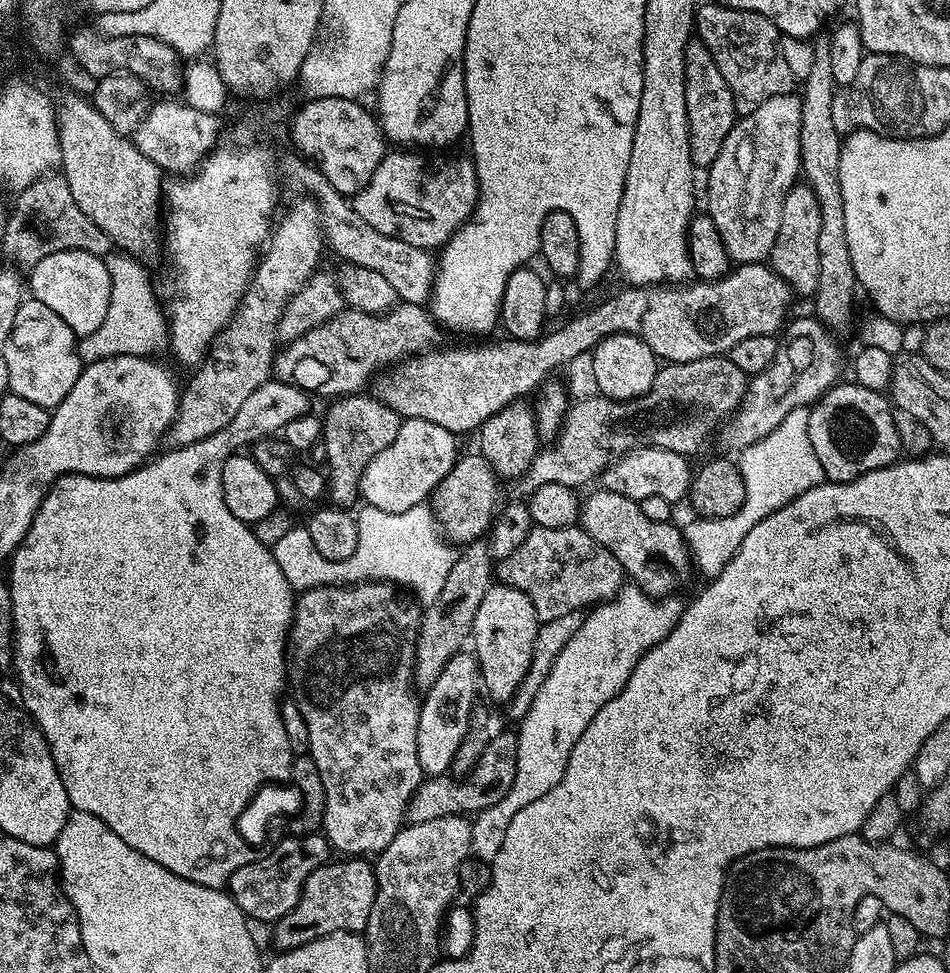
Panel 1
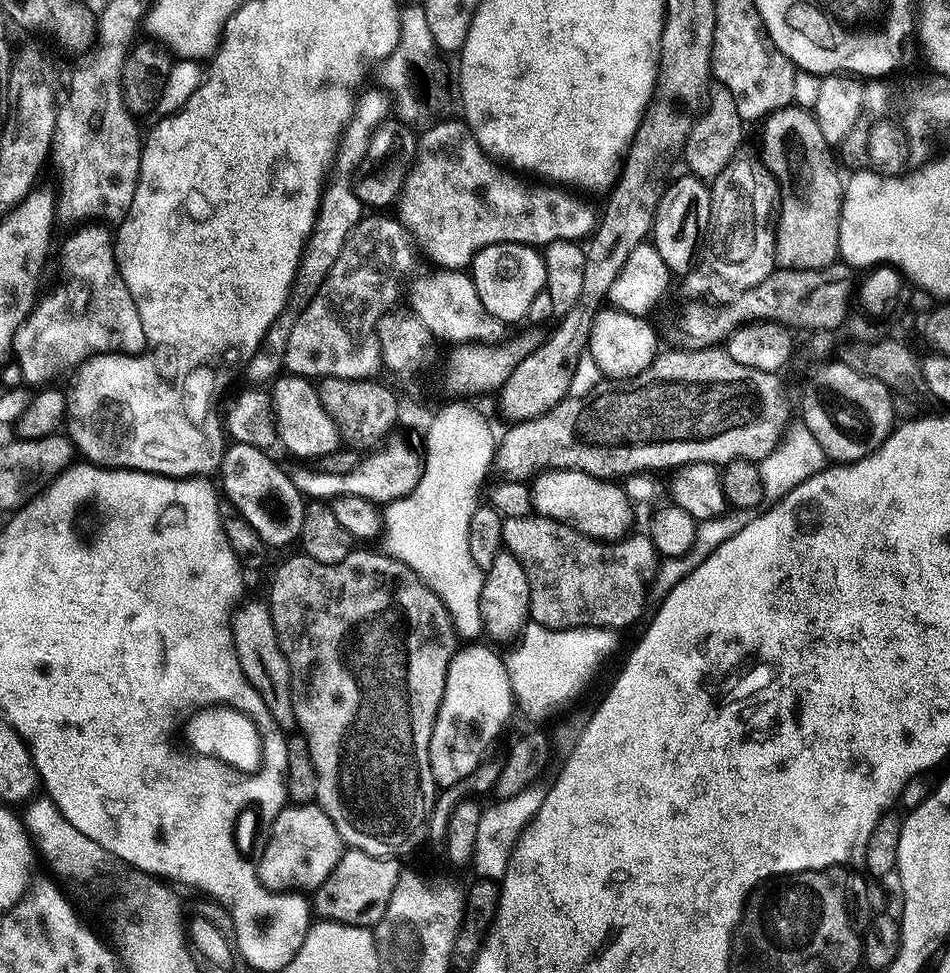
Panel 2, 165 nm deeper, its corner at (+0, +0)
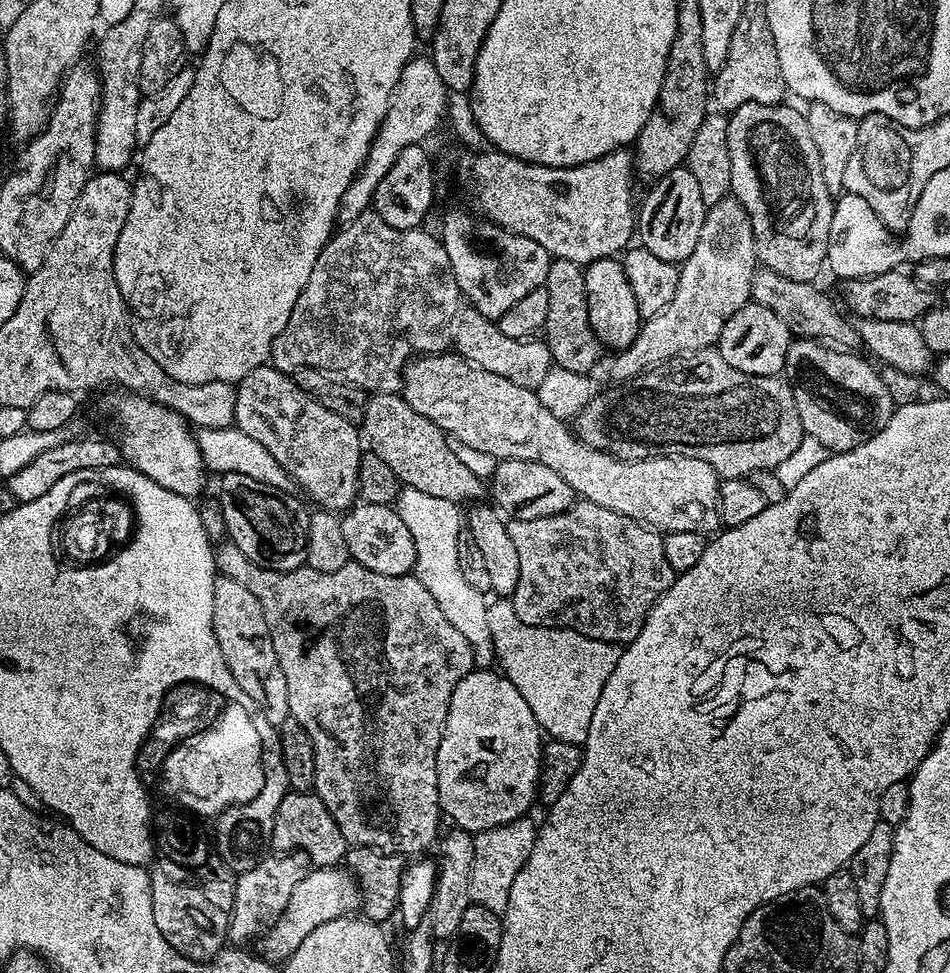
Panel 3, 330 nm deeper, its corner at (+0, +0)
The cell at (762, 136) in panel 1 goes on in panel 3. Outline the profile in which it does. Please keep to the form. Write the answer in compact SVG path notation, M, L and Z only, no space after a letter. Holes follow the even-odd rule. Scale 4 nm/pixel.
M729 194L705 211L702 234L698 234L698 246L694 246L694 254L690 254L690 258L686 258L679 267L677 288L672 300L658 313L647 317L635 342L615 355L617 358L610 368L610 374L618 383L630 381L641 372L675 356L711 347L719 341L721 328L728 318L751 301L753 278L758 270L756 235L752 229L753 217L748 216L747 210L739 203L743 204L735 195Z

